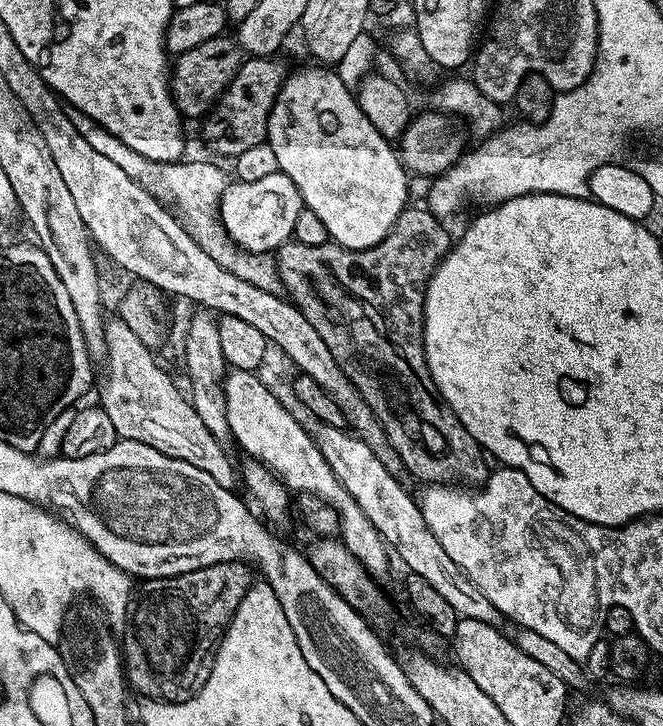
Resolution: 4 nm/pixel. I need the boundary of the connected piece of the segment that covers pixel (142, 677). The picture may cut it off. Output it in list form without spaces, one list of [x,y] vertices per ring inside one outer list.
[[[231,560],[190,570],[186,574],[137,583],[122,621],[122,664],[126,669],[127,687],[135,695],[137,692],[140,698],[165,702],[189,700],[195,692],[202,690],[206,678],[210,678],[220,643],[224,641],[224,632],[234,618],[242,598],[254,583],[251,571],[253,569],[247,563]]]

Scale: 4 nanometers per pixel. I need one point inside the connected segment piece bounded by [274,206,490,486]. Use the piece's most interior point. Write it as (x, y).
(368, 305)

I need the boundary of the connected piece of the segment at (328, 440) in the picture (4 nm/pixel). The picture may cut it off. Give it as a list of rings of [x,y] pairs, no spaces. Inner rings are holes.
[[[321,420],[311,424],[308,433],[312,435],[318,450],[322,450],[322,458],[326,458],[338,482],[358,502],[359,508],[379,530],[380,536],[393,553],[403,558],[409,571],[426,579],[454,607],[457,617],[474,618],[487,624],[496,624],[501,619],[500,611],[490,602],[490,598],[486,598],[486,594],[482,594],[482,590],[474,586],[474,582],[450,558],[450,554],[434,537],[433,531],[426,526],[417,499],[408,494],[399,477],[390,474],[382,466],[377,455],[365,442],[351,431],[335,428]]]

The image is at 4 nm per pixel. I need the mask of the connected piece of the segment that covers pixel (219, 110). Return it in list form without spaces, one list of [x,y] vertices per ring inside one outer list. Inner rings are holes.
[[[253,56],[245,59],[240,65],[238,74],[234,74],[230,86],[226,86],[219,102],[203,121],[204,136],[218,155],[235,158],[245,150],[267,141],[270,110],[289,72],[290,68],[287,68],[276,56]]]

